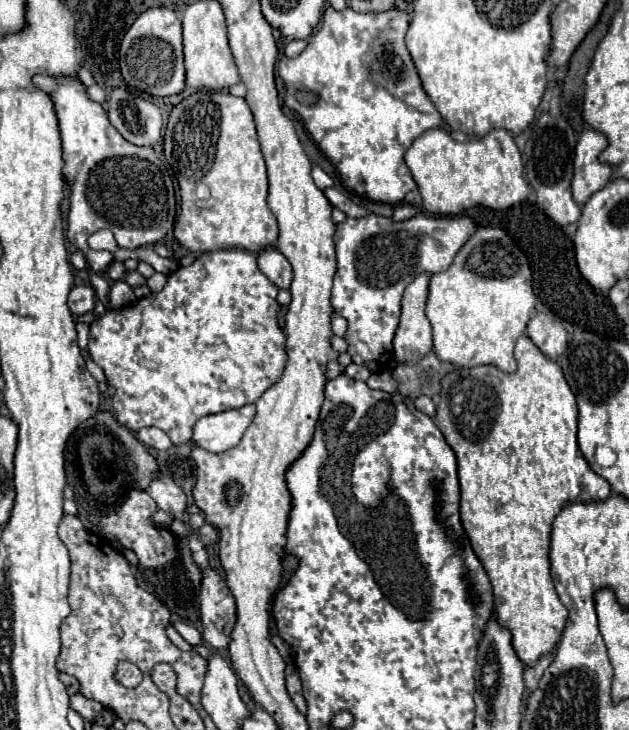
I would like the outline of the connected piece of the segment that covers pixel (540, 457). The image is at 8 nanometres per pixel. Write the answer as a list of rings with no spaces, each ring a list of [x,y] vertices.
[[[527,336],[517,340],[515,358],[517,372],[513,374],[489,364],[453,370],[443,376],[435,418],[447,444],[457,454],[461,524],[491,580],[499,624],[511,630],[513,648],[521,662],[533,666],[539,656],[549,654],[557,646],[569,616],[549,574],[549,534],[553,518],[569,502],[605,500],[611,494],[611,486],[589,466],[579,450],[577,400],[565,382],[559,364],[543,356]]]

